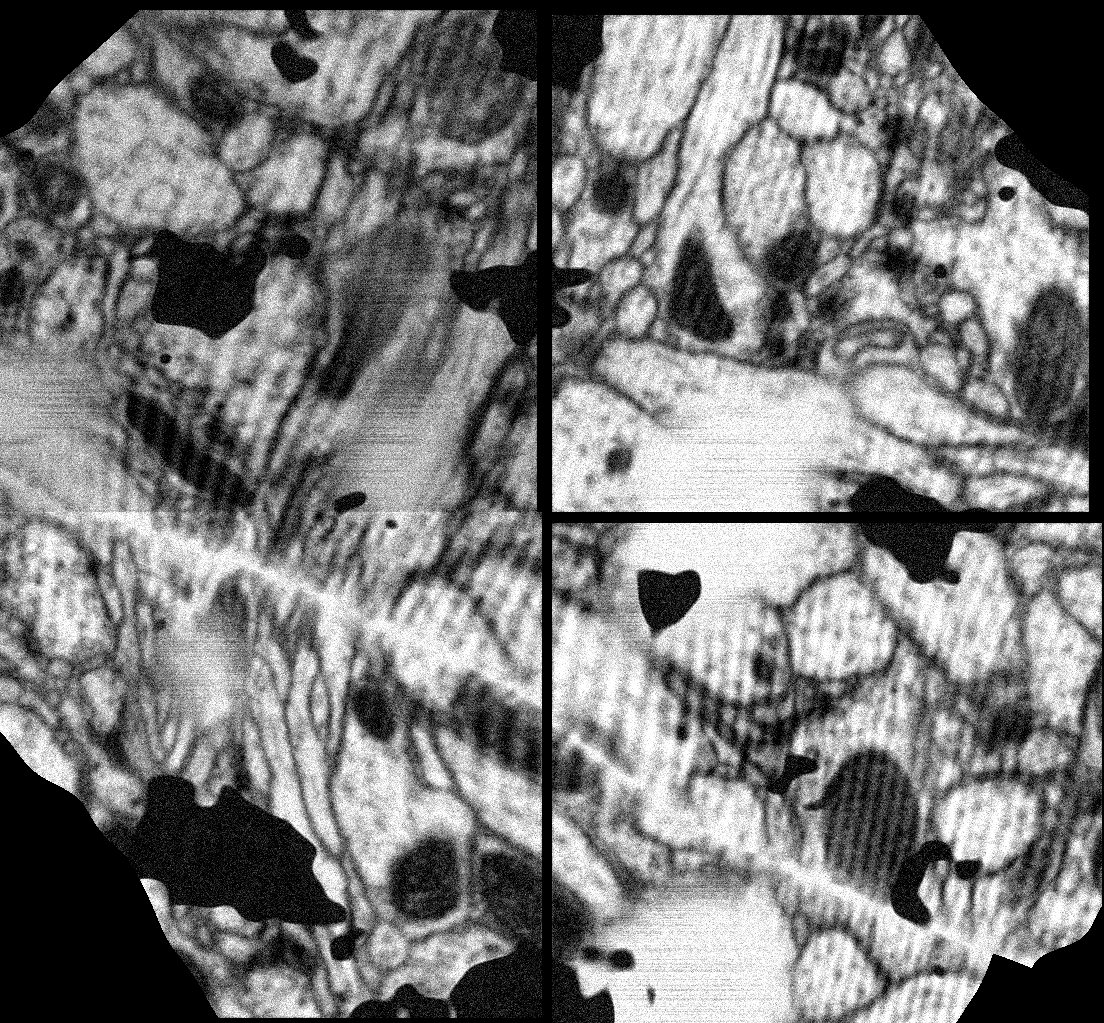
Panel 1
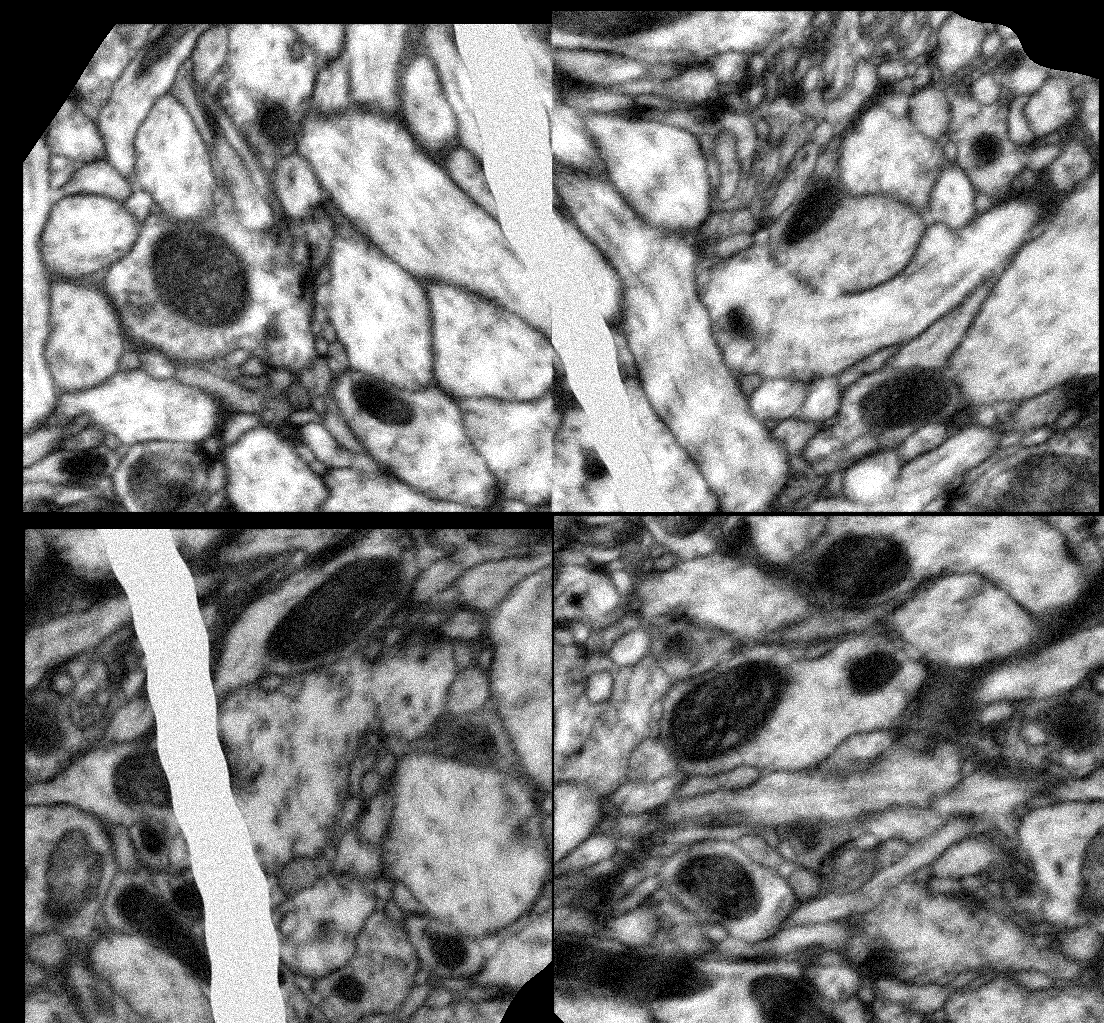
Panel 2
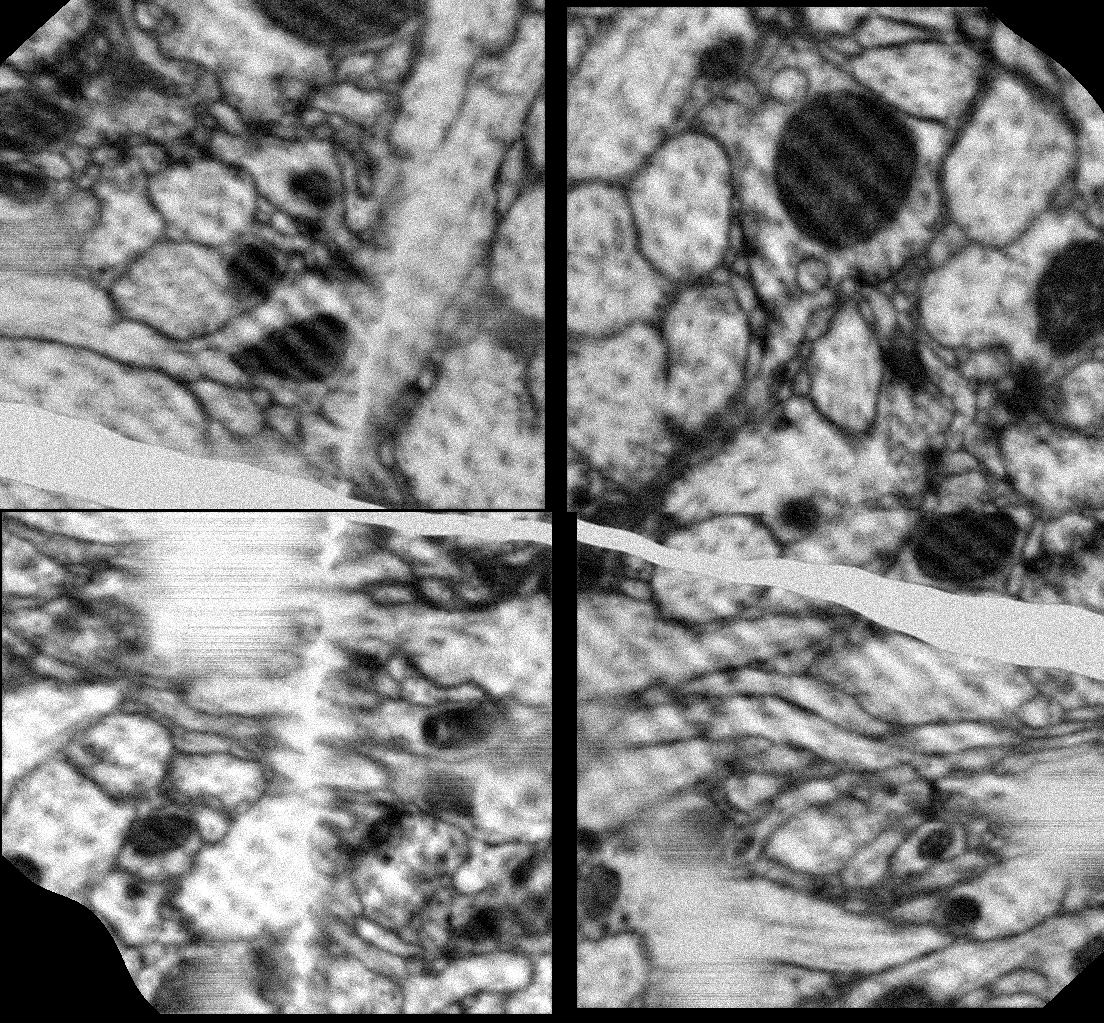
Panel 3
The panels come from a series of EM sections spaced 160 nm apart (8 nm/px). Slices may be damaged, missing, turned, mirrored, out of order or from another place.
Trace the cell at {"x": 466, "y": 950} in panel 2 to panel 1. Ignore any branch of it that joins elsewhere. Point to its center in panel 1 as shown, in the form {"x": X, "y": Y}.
{"x": 56, "y": 193}

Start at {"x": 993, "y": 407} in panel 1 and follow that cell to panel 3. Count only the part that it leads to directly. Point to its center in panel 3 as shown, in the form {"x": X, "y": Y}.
{"x": 391, "y": 65}

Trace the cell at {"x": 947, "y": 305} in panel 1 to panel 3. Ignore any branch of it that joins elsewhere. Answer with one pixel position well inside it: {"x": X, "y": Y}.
{"x": 363, "y": 108}

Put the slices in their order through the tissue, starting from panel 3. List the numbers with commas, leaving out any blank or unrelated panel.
3, 1, 2

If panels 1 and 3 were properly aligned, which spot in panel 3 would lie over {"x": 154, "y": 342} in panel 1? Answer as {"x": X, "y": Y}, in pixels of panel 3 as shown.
{"x": 397, "y": 920}

